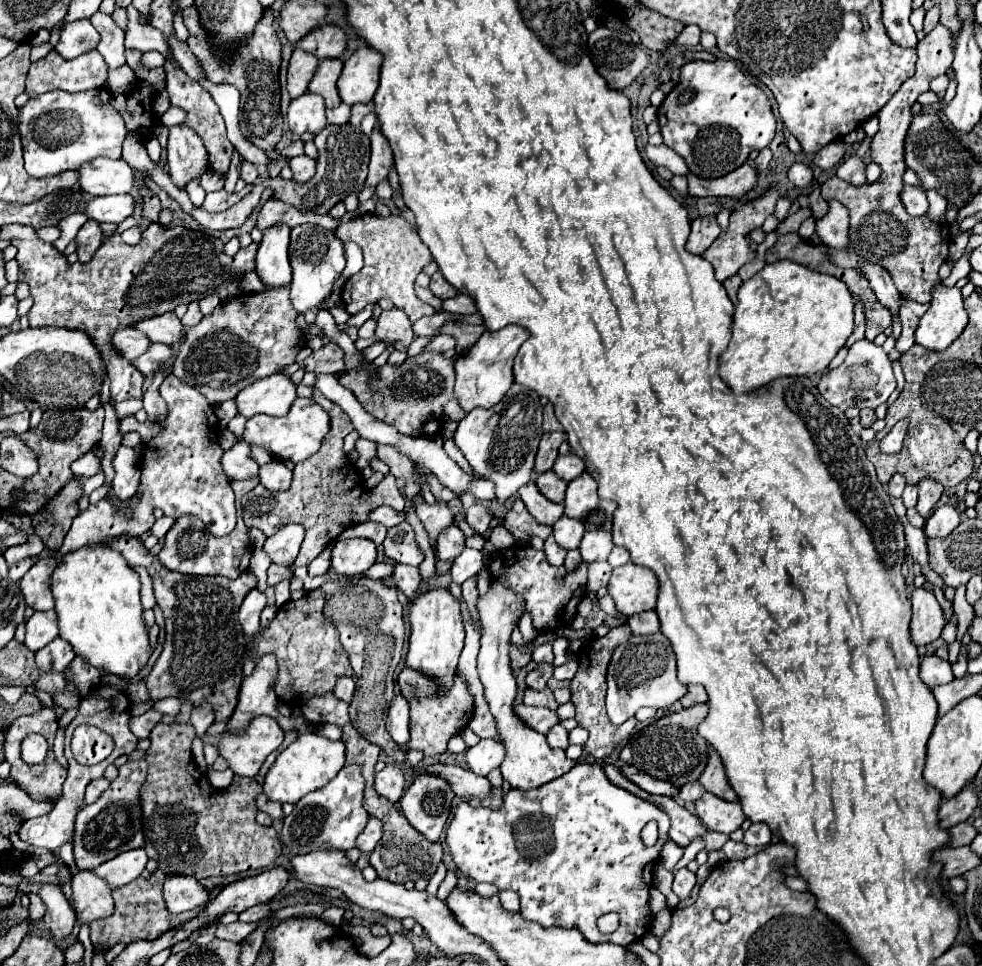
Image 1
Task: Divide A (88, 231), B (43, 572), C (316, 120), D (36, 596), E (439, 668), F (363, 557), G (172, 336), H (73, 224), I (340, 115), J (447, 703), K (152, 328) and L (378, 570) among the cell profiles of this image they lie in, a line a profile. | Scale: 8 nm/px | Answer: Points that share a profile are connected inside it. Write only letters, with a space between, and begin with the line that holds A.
A
B D
C
E
F
G K
H
I
J
L

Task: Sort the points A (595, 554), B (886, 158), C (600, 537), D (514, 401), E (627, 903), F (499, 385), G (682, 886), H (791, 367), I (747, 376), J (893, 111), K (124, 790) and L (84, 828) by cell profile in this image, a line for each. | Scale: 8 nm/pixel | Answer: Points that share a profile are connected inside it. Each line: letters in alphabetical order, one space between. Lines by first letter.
A C
B J
D
E
F
G
H I
K L

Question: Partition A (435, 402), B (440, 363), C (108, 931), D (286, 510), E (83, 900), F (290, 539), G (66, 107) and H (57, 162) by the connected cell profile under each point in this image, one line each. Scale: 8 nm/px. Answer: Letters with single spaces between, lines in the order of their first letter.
A B
C
D
E
F
G H

